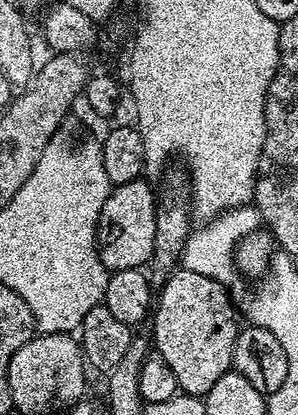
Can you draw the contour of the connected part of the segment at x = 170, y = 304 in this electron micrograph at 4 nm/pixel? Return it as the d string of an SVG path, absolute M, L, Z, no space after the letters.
M177 269L162 280L161 287L163 292L158 292L153 307L154 350L173 369L182 394L204 397L222 374L232 370L233 345L241 330L241 323L235 320L236 304L228 288L213 277L205 277L205 273Z

